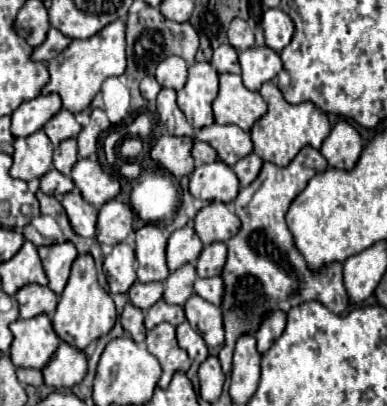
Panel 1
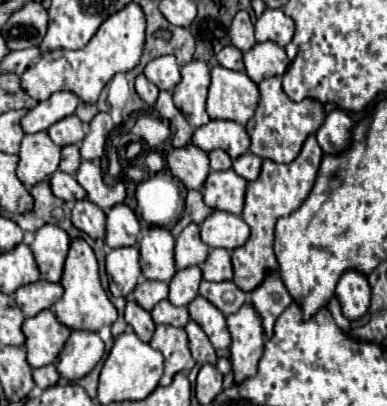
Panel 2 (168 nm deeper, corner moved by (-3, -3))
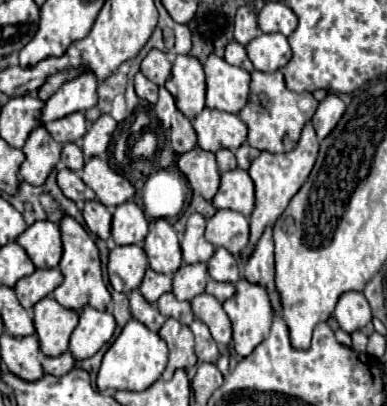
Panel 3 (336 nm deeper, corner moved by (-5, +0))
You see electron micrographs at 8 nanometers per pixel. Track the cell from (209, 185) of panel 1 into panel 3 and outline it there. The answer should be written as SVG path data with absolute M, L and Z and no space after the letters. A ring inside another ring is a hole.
M233 169L221 173L221 185L211 201L217 209L233 209L243 213L245 217L253 211L253 181L247 171Z

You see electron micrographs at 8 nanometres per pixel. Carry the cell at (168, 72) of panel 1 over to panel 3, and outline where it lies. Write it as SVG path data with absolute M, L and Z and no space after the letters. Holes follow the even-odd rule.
M153 49L153 51L149 51L147 53L147 57L143 59L143 63L141 63L141 73L149 79L149 81L153 81L155 85L165 85L169 79L171 79L171 67L173 67L173 63L171 63L171 59L165 55L165 53L161 53L159 49Z

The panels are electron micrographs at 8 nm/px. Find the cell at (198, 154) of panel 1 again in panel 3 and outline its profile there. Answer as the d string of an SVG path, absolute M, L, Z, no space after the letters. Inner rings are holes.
M219 149L215 155L217 155L217 167L219 167L221 173L223 173L223 171L231 171L231 169L237 167L237 161L235 161L233 151L229 151L229 149Z

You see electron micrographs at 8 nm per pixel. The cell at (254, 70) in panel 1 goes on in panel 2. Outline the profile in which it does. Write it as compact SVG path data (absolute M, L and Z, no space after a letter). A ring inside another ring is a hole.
M257 42L251 50L243 54L247 76L259 84L265 78L281 76L287 70L287 54L275 42Z

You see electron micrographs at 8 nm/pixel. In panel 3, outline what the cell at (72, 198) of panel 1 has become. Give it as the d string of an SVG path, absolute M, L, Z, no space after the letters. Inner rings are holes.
M97 199L85 201L83 205L83 219L93 235L99 239L109 239L111 237L111 211L99 203Z

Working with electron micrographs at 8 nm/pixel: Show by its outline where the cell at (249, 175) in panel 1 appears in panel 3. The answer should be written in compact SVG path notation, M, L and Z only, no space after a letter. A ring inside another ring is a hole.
M243 143L237 151L235 151L235 157L237 157L237 165L241 167L241 169L249 169L251 167L251 161L255 161L257 157L259 157L259 149L253 149L249 143Z

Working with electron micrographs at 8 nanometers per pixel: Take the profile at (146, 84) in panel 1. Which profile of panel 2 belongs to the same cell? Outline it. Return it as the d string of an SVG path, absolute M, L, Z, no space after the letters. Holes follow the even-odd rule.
M139 74L139 76L135 78L135 90L137 90L139 98L141 98L145 104L149 104L149 106L155 104L159 90L157 90L157 86L151 84L143 74Z

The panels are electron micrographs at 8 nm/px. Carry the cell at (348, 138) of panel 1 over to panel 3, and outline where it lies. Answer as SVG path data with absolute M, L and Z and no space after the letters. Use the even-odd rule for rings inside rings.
M329 93L319 103L317 113L313 115L313 125L315 125L319 141L323 141L337 127L339 119L343 117L343 113L345 113L345 103L335 93Z

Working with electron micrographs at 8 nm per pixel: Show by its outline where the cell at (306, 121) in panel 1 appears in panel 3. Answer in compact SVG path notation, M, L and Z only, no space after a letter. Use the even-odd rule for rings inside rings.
M251 71L249 103L239 113L243 123L249 127L247 143L259 151L269 151L269 153L293 151L299 143L305 123L313 119L313 113L317 111L317 107L319 107L319 101L311 93L289 91L285 87L281 71L275 71L275 73Z

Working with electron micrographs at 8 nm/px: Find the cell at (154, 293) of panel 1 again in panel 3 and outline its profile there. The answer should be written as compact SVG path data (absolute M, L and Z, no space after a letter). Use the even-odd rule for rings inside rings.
M147 269L139 291L149 303L155 303L163 293L171 291L171 275L163 275L163 273L155 273L153 269Z

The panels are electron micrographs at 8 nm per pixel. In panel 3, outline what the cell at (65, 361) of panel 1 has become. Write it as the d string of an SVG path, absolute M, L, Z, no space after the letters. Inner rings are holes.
M85 307L79 317L79 325L75 327L69 351L75 361L83 361L93 357L115 331L115 319L109 311L97 311L93 307Z

